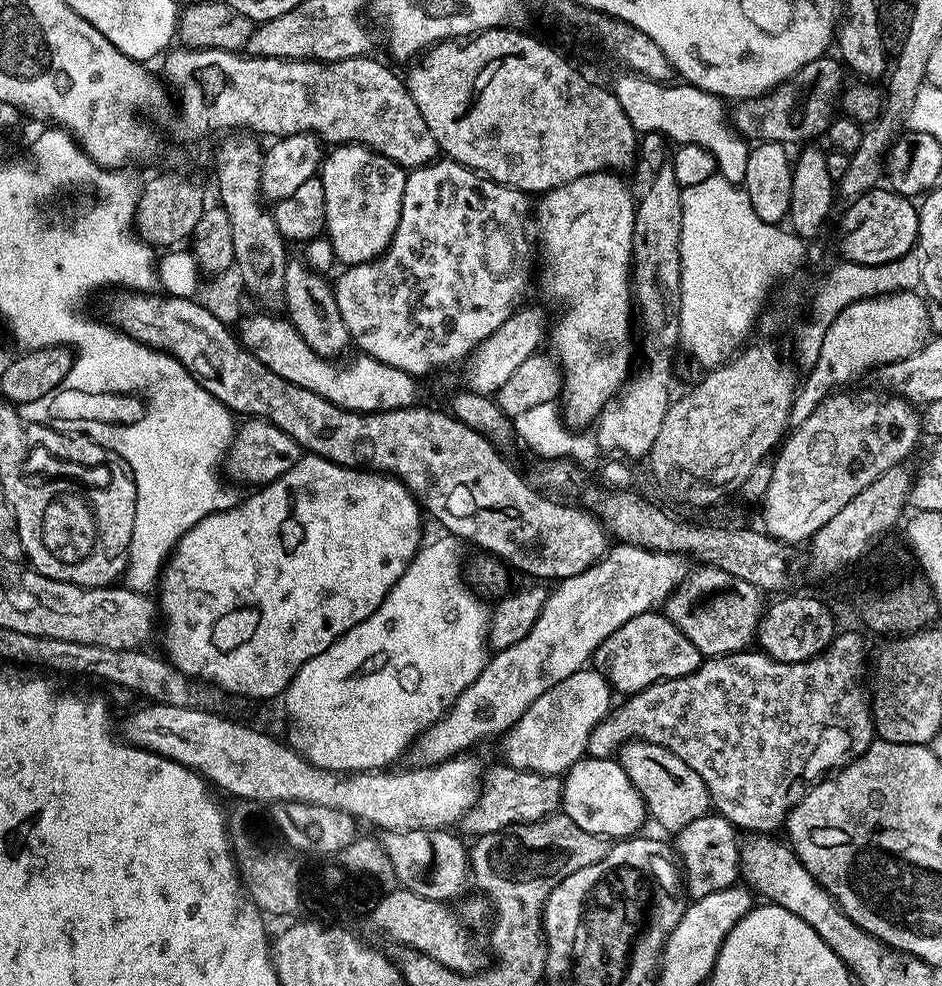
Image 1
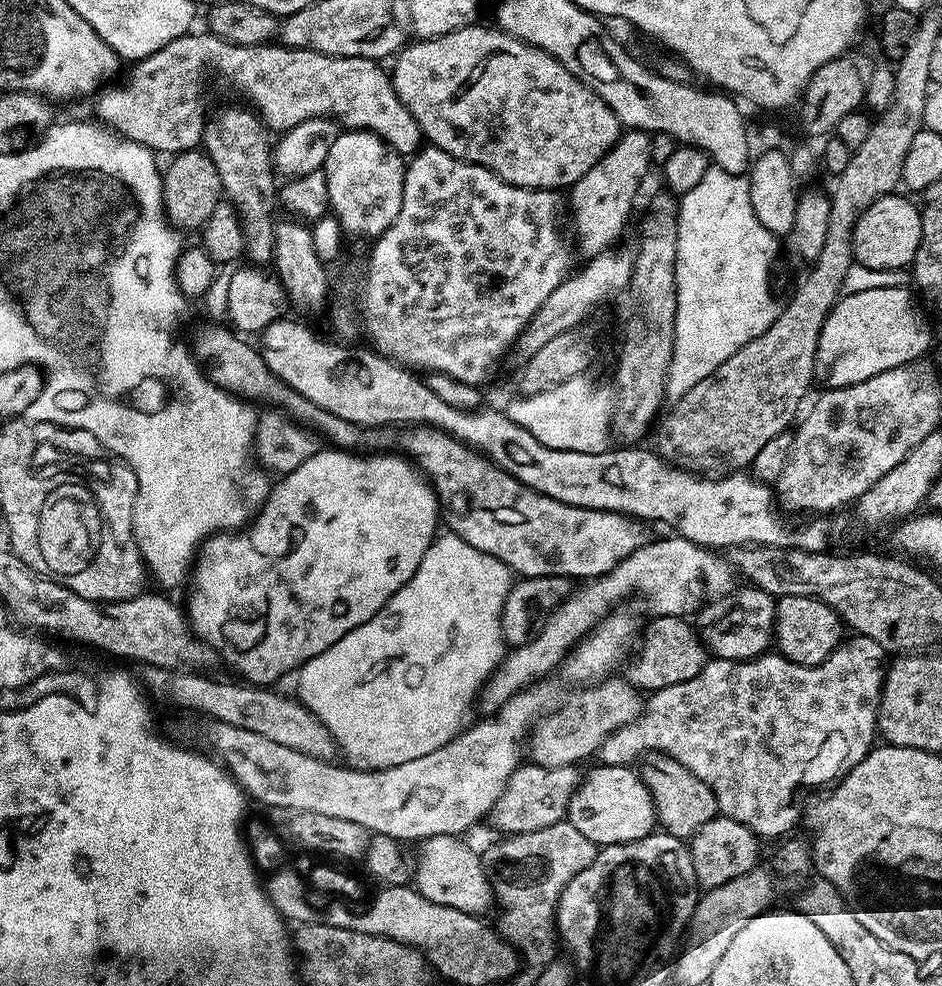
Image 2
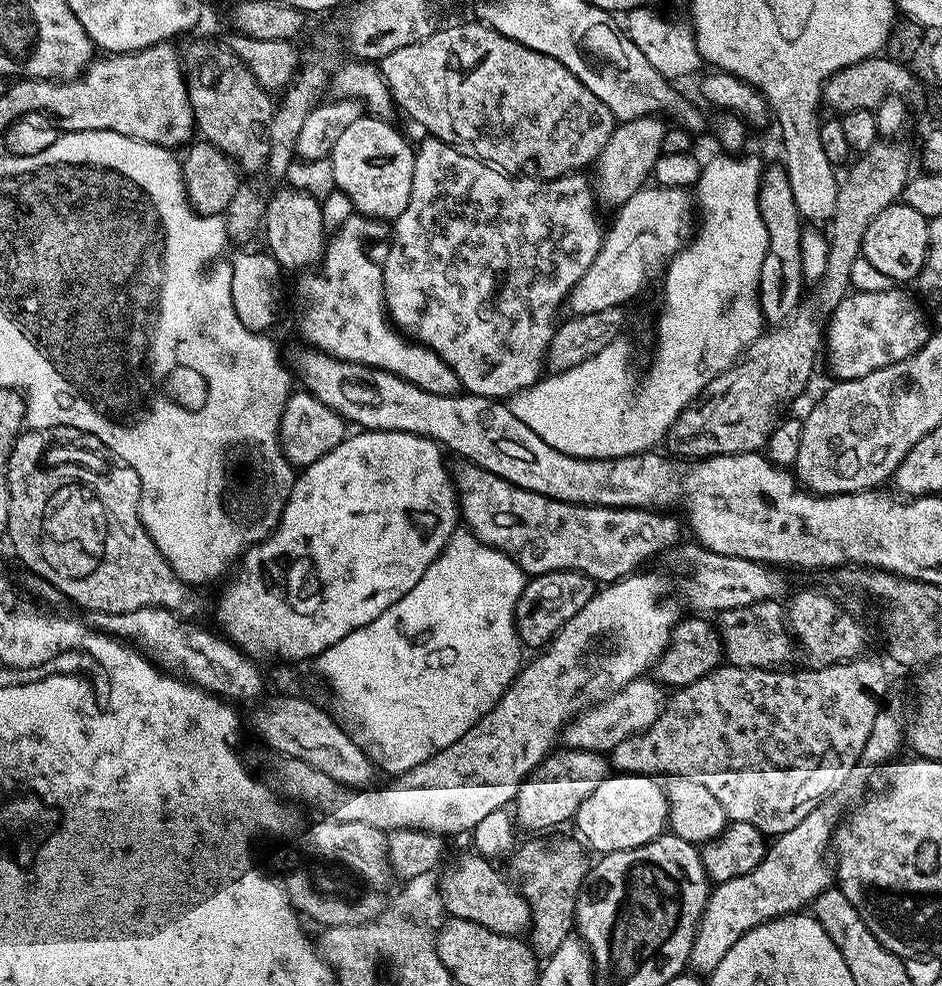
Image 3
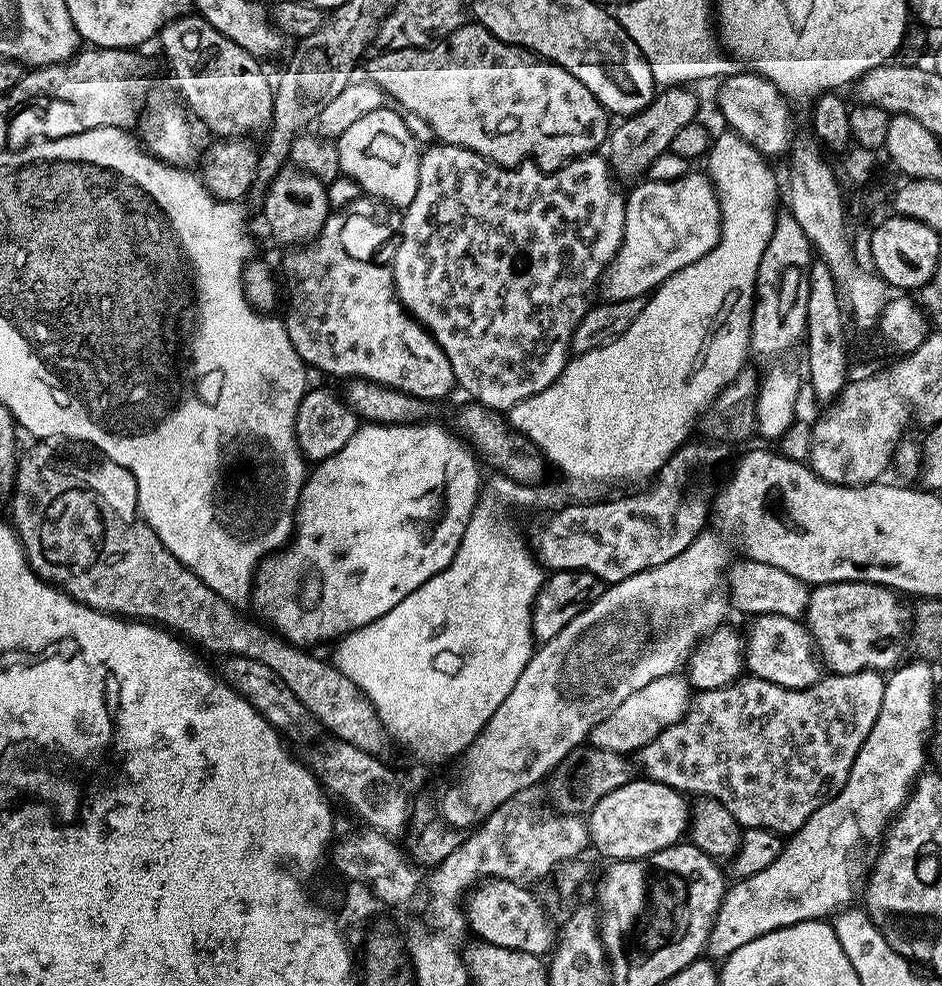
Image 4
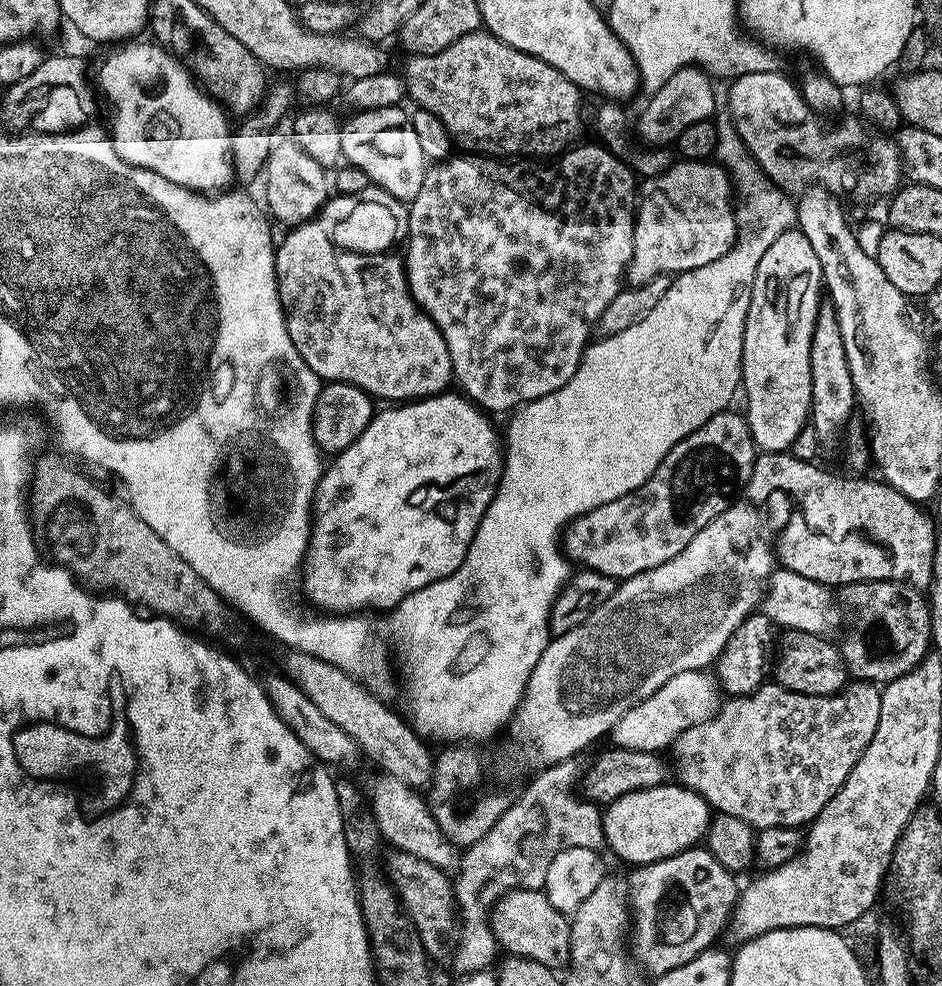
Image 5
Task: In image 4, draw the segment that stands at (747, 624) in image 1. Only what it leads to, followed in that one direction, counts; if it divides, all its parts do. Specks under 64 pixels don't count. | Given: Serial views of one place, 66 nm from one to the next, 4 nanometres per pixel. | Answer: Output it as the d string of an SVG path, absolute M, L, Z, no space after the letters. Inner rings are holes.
M783 614L753 615L744 642L744 664L753 676L790 690L814 686L822 678L822 661L814 638L803 619Z

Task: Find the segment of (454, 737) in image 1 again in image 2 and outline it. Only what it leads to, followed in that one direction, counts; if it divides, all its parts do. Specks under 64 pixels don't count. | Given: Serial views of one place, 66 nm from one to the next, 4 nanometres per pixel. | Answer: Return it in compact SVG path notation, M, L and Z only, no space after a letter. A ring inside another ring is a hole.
M673 536L674 538L664 538L662 540L650 540L646 546L639 547L634 550L634 554L630 554L622 562L618 562L618 566L614 566L614 570L610 570L604 576L588 578L583 581L584 584L580 589L578 587L565 597L563 601L550 613L548 620L542 626L539 633L532 641L526 642L520 647L513 647L511 651L501 660L499 666L489 680L481 688L478 697L478 708L484 714L495 714L515 692L519 692L522 688L530 688L533 684L548 678L548 675L555 673L563 664L564 659L572 651L574 645L587 636L609 612L613 611L623 602L627 596L632 596L635 592L646 598L647 606L656 616L678 616L686 618L695 615L707 599L716 599L719 596L726 596L733 591L736 586L736 572L727 559L712 551L704 548L700 544L690 542L681 536Z

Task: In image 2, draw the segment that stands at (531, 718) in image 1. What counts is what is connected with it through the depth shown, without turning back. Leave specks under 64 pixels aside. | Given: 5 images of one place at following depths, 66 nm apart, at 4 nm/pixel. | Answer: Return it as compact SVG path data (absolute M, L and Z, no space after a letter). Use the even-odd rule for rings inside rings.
M609 678L601 680L599 684L589 684L581 687L568 701L559 707L541 716L535 728L530 733L530 743L526 752L531 763L541 764L547 768L566 766L567 764L579 765L580 760L588 760L597 755L602 742L614 730L626 726L642 711L642 696L638 689L627 678Z

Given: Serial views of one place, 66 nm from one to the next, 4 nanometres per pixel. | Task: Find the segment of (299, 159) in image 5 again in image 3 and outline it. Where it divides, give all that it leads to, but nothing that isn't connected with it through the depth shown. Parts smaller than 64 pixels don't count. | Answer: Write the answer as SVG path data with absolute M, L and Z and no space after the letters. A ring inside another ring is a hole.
M284 186L276 190L268 198L262 236L268 239L267 251L277 260L281 269L288 271L289 268L290 271L299 273L319 265L324 259L326 247L326 229L322 222L320 201L296 188Z

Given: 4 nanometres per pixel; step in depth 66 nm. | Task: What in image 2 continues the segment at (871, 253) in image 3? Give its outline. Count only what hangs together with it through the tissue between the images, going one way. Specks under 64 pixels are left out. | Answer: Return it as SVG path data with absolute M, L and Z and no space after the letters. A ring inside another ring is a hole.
M893 194L878 198L858 218L852 231L852 255L855 263L862 268L876 271L907 269L918 254L922 242L921 209L915 208L907 195Z

